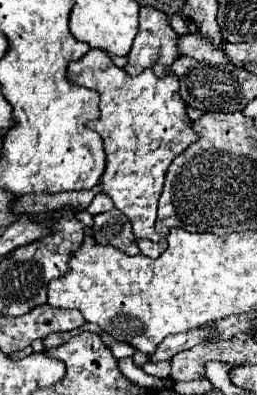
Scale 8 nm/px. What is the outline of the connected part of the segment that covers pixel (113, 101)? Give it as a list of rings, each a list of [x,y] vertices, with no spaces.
[[[90,49],[80,61],[68,65],[68,81],[100,93],[100,119],[86,125],[102,137],[106,149],[106,169],[100,177],[102,193],[130,219],[136,239],[158,241],[154,221],[166,169],[176,155],[198,139],[178,95],[176,75],[158,79],[146,69],[132,77],[116,67],[106,51]]]

